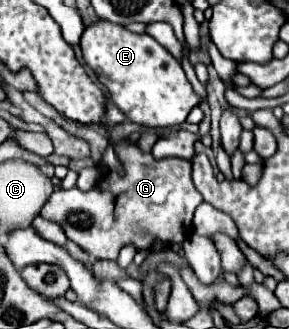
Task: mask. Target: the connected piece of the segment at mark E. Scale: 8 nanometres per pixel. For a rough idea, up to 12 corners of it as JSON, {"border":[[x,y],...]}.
{"border":[[101,19],[85,63],[133,123],[181,125],[201,103],[177,59]]}

